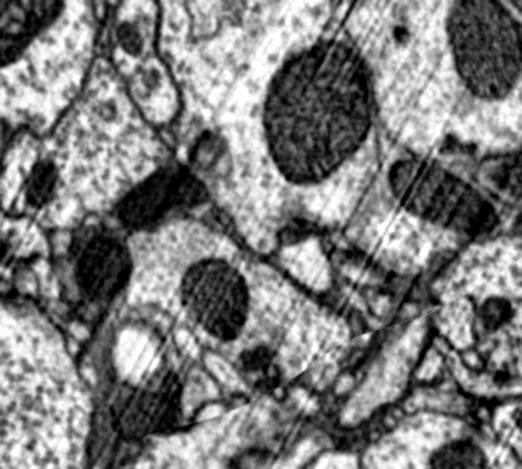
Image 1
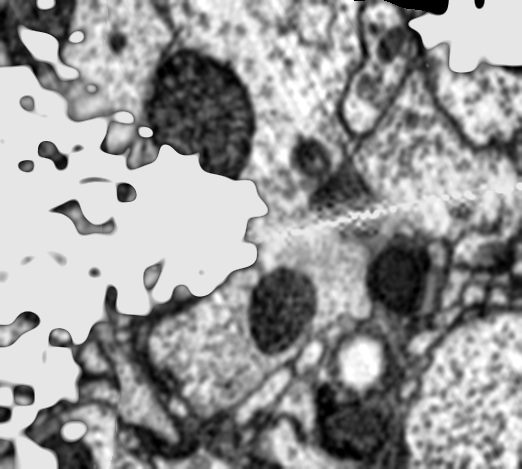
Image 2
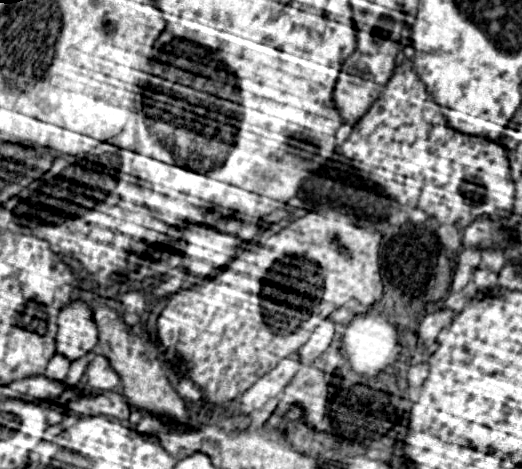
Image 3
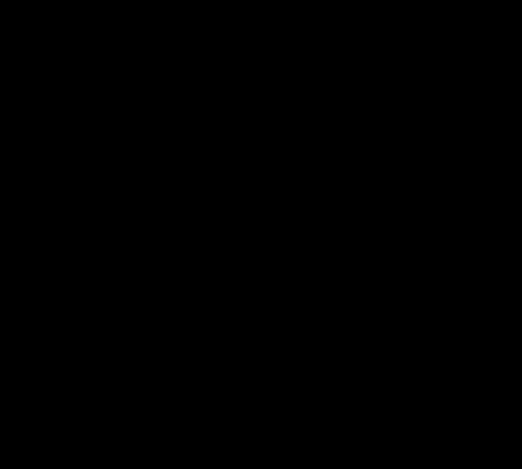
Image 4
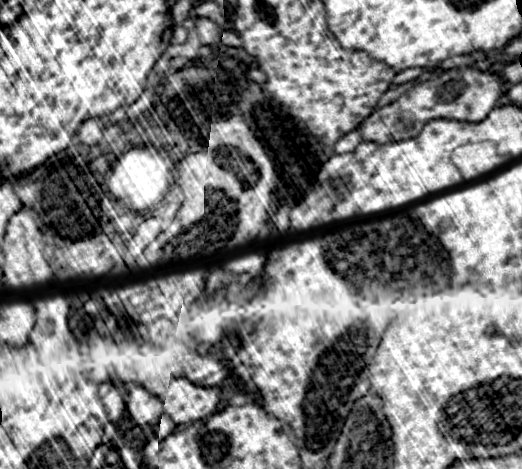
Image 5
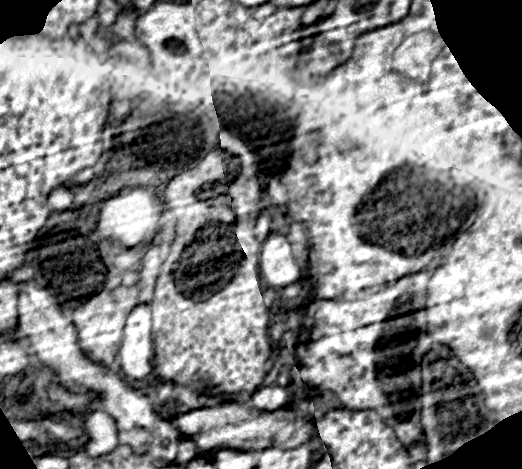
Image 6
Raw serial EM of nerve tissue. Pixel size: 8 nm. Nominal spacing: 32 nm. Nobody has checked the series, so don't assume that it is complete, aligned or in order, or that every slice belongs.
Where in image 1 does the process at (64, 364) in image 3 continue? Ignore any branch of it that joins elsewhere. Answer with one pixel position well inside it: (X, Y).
(472, 359)

